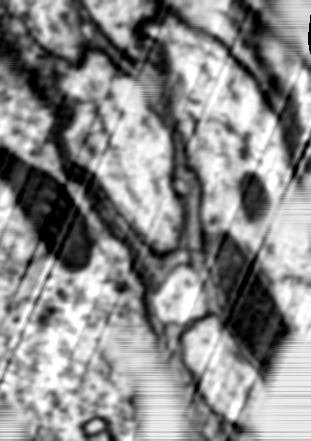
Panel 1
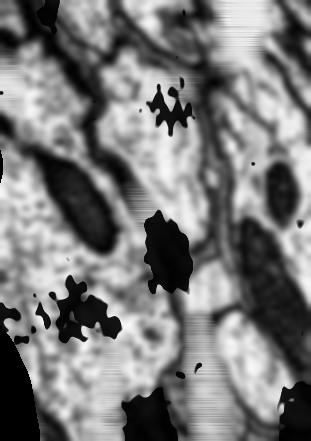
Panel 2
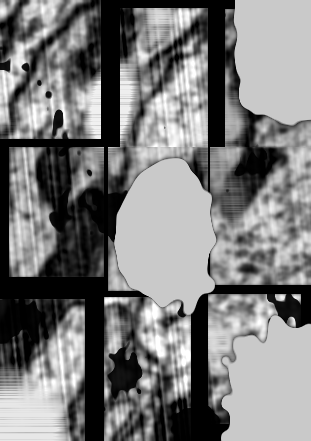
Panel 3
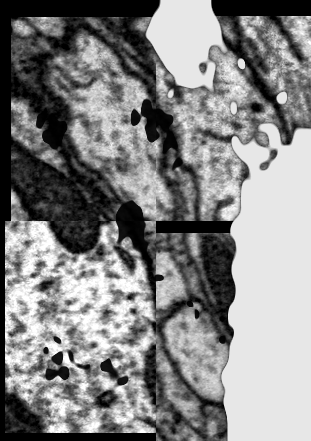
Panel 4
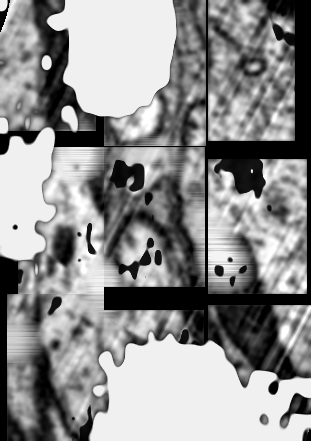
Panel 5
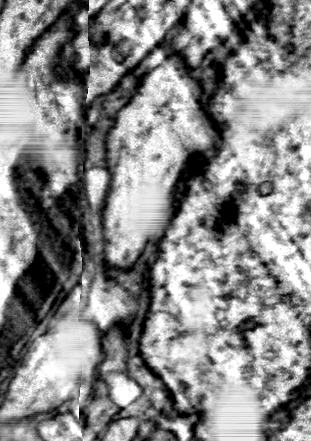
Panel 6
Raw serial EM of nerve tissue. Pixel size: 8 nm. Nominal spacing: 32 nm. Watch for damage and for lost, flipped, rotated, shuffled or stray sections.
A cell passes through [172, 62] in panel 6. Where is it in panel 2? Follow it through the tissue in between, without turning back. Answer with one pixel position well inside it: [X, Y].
[159, 136]

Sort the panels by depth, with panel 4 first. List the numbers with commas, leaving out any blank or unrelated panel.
4, 5, 1, 2, 3, 6

